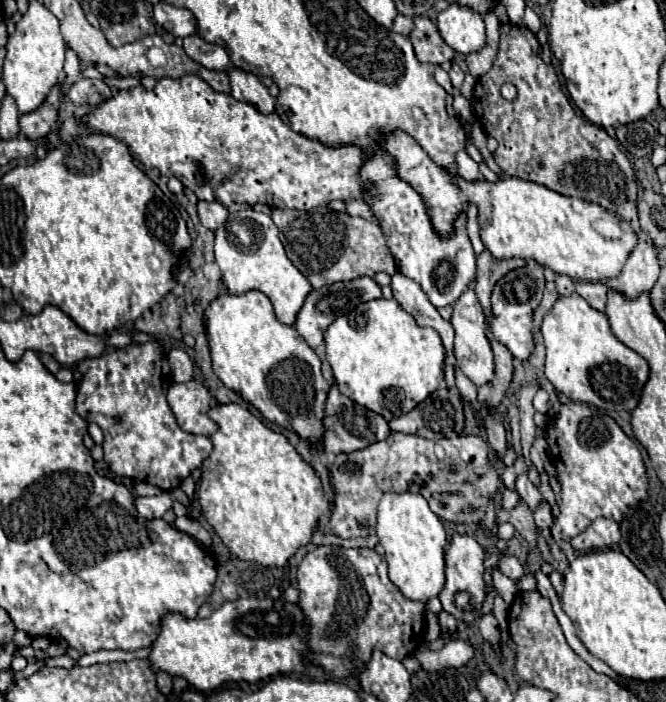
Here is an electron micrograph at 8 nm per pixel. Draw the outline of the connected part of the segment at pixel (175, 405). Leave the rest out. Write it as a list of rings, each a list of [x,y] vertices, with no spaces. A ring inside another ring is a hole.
[[[190,380],[184,384],[172,384],[168,388],[168,404],[182,430],[190,434],[212,436],[218,426],[208,418],[210,392],[202,382]]]

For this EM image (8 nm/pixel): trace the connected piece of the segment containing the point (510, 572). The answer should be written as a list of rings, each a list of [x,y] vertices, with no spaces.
[[[502,556],[502,558],[498,560],[496,568],[498,568],[504,576],[508,576],[508,578],[512,578],[512,580],[518,580],[518,578],[524,574],[522,564],[520,564],[518,558],[514,558],[514,556]]]

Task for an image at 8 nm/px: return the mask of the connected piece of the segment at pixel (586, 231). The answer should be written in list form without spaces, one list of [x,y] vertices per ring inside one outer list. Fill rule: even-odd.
[[[402,130],[382,134],[382,148],[392,156],[398,176],[422,196],[438,236],[450,236],[454,232],[454,220],[466,212],[470,204],[476,204],[480,238],[484,248],[498,260],[532,258],[540,266],[548,266],[556,274],[566,274],[572,280],[602,282],[620,274],[636,246],[632,224],[618,220],[616,214],[598,204],[562,196],[546,186],[516,176],[504,176],[496,182],[468,182],[460,174],[434,164],[420,144]]]

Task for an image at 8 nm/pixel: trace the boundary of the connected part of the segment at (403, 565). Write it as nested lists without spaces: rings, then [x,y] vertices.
[[[386,492],[378,506],[376,534],[386,550],[390,580],[410,600],[428,602],[444,588],[444,546],[446,530],[442,520],[430,510],[424,496],[416,492]]]

